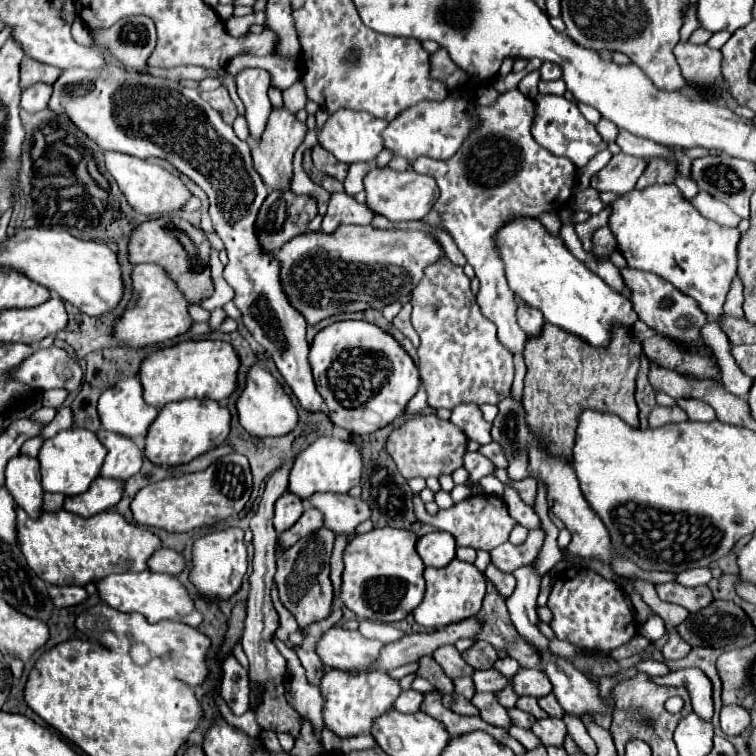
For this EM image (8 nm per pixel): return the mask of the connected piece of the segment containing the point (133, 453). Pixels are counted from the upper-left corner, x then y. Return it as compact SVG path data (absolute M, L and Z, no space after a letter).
M100 429L96 435L108 449L100 477L112 477L112 479L126 481L140 471L144 457L142 457L142 449L138 449L138 445L132 439L106 431L106 429Z

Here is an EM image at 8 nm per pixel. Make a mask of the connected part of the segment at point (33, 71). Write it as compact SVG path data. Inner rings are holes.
M30 57L22 59L22 89L30 83L36 83L36 81L48 81L48 83L54 83L54 79L58 79L62 75L60 69L52 67L52 65L44 65L44 63L38 63Z

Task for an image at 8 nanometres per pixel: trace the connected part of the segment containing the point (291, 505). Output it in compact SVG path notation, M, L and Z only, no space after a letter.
M286 491L282 497L278 497L276 513L274 513L274 529L276 529L276 533L282 535L282 531L290 529L294 525L294 521L300 519L302 513L304 513L304 503L296 495L290 495Z

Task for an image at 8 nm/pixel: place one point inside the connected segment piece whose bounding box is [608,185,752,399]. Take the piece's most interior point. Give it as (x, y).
(656, 229)

